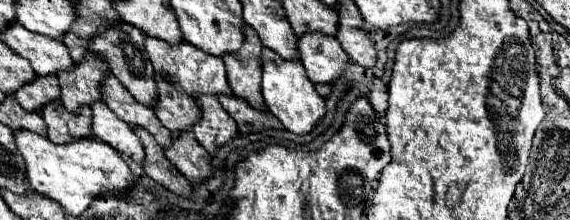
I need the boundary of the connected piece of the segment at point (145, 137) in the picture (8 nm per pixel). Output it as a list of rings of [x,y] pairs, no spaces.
[[[135,130],[135,134],[141,138],[143,146],[145,146],[145,164],[143,170],[149,178],[153,178],[155,182],[159,182],[163,188],[167,188],[169,192],[183,196],[183,198],[191,198],[191,184],[183,178],[183,174],[179,174],[179,170],[175,170],[175,166],[171,166],[171,162],[165,158],[163,148],[155,142],[155,138],[151,138],[147,132],[143,130]]]

